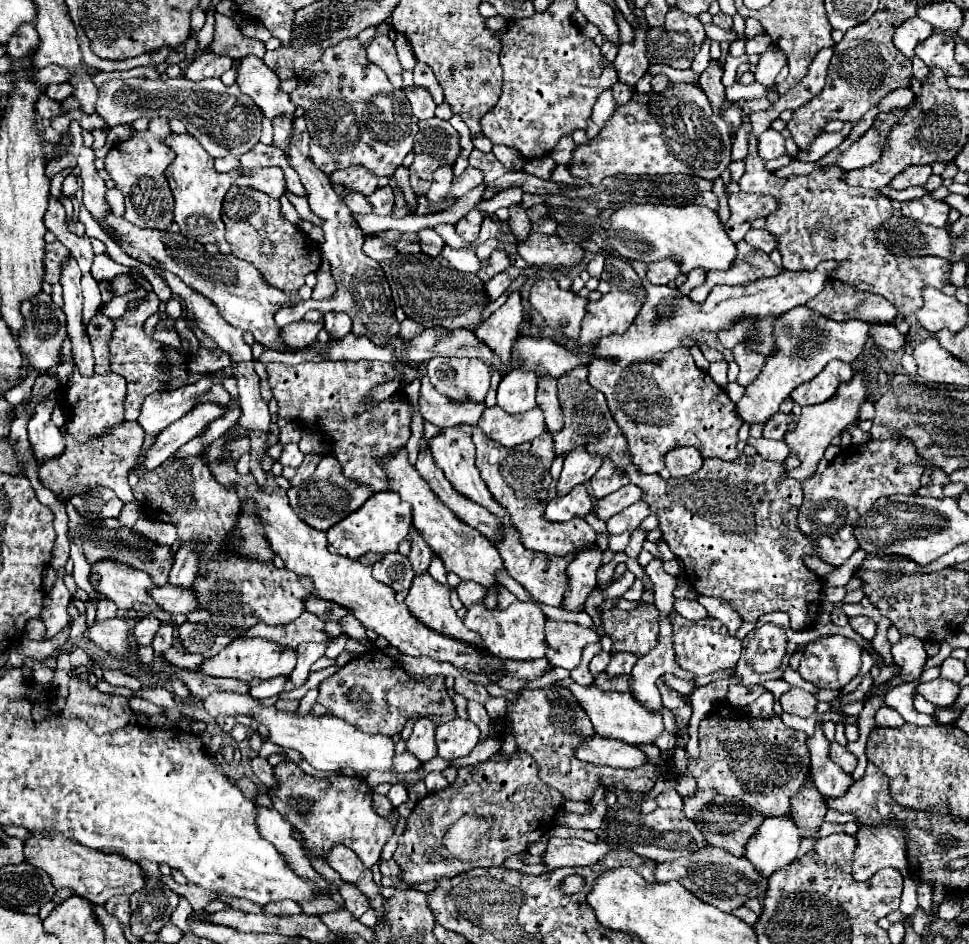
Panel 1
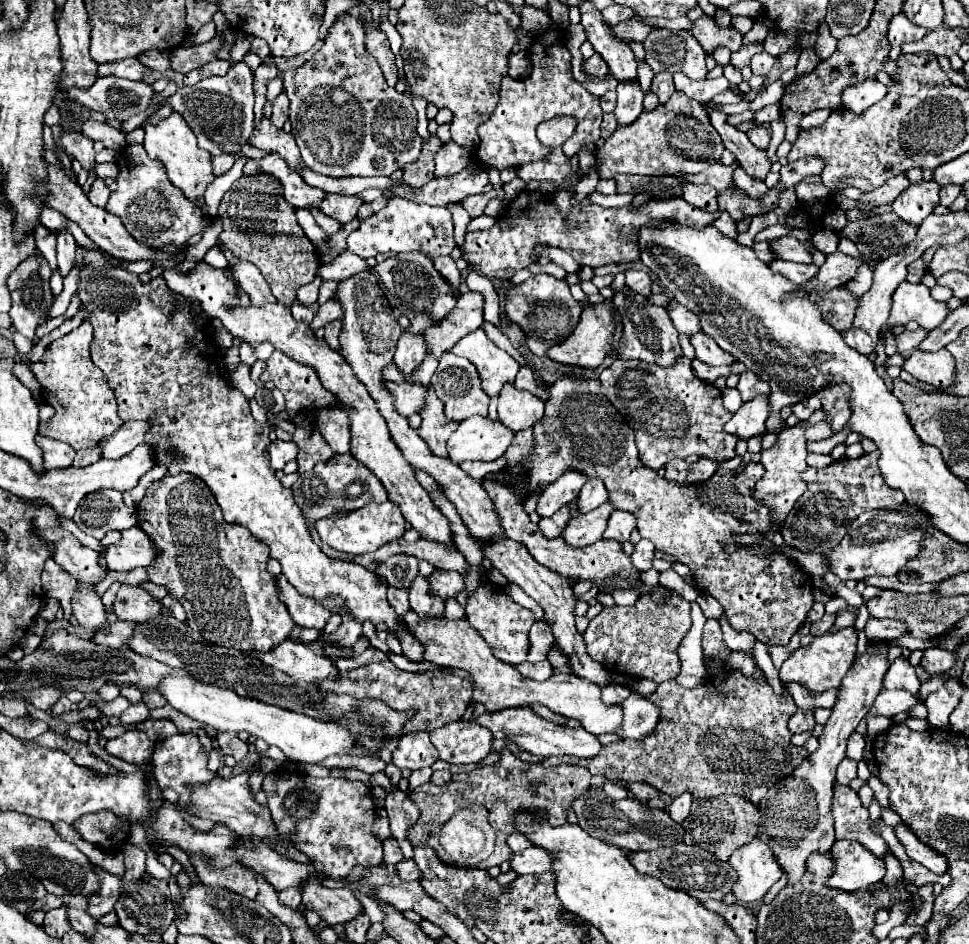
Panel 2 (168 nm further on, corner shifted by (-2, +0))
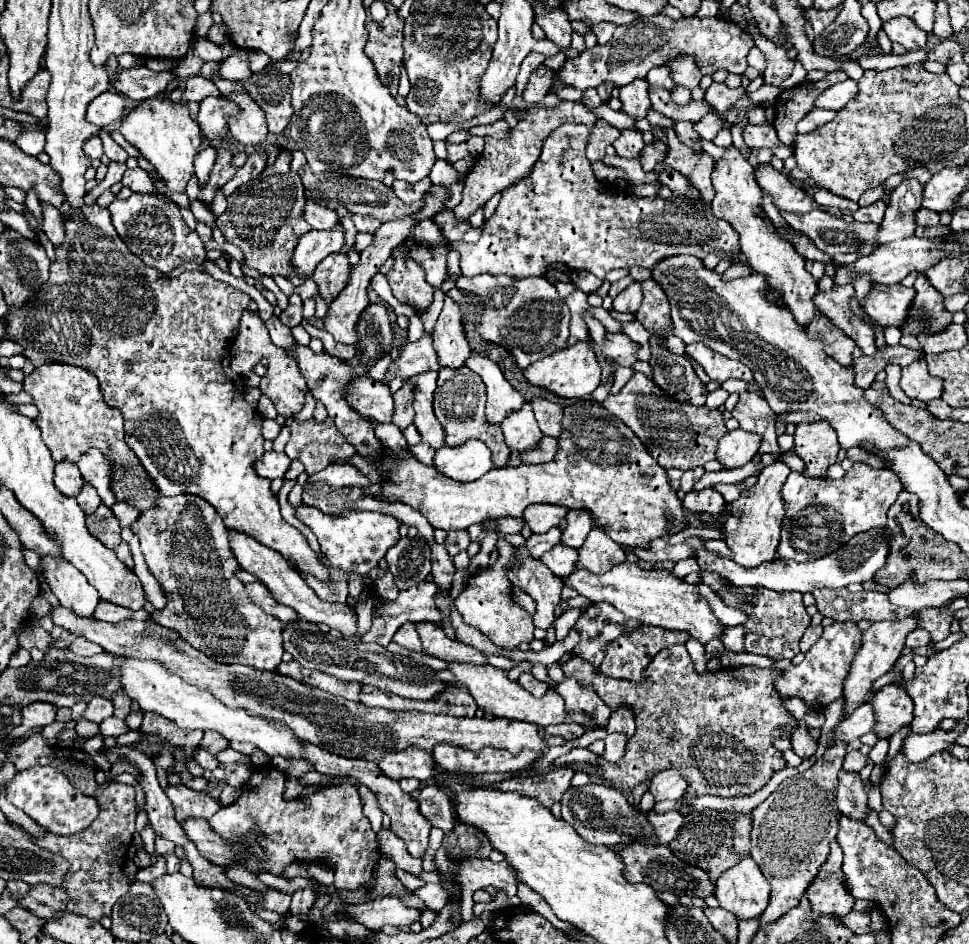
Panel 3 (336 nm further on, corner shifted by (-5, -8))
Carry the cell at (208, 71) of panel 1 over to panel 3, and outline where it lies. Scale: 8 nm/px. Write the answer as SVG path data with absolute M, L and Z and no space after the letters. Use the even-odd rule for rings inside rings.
M197 75L197 77L189 77L185 79L185 89L183 89L183 101L197 101L201 103L201 99L205 99L207 95L219 95L219 89L205 77Z

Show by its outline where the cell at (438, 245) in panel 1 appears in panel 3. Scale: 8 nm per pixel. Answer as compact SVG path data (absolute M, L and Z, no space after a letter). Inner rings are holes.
M445 297L445 307L433 331L433 347L437 351L437 359L441 367L449 367L449 369L463 367L465 359L469 359L471 355L471 349L467 345L467 339L461 327L459 305L449 297Z

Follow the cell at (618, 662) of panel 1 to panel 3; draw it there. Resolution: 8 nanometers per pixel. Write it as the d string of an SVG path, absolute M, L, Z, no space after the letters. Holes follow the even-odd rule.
M617 709L611 713L607 733L623 733L627 739L635 735L635 719L629 709Z

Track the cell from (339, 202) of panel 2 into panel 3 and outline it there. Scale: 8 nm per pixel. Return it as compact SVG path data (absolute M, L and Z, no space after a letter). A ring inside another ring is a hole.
M337 227L335 231L309 231L305 233L295 251L293 251L293 267L297 267L297 273L305 275L309 279L315 271L315 267L331 253L341 251L343 247L343 227Z

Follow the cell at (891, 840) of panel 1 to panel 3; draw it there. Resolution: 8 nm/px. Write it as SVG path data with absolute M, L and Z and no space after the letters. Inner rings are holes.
M833 839L829 859L819 869L819 875L807 889L807 899L813 913L843 917L851 911L855 897L845 889L845 873L841 869L841 863L843 851L839 843Z

